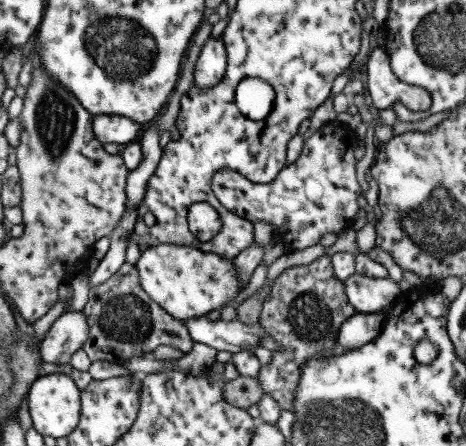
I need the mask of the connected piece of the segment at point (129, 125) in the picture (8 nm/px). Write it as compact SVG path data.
M99 114L93 117L93 131L95 137L102 143L128 145L137 138L141 124L120 115Z

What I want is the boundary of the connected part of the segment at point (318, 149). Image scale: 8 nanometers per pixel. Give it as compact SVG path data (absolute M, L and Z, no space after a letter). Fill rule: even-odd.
M334 126L332 134L322 132L312 133L303 143L302 154L293 164L284 167L276 178L268 184L256 184L248 177L229 168L221 168L212 177L210 191L220 201L226 210L235 213L240 218L251 223L265 220L274 224L273 234L282 238L282 246L286 253L296 250L304 250L308 246L314 246L320 242L322 236L334 232L339 235L352 228L360 210L358 196L363 194L362 188L356 179L356 164L354 149L359 144L359 139L354 130L348 130L348 126Z

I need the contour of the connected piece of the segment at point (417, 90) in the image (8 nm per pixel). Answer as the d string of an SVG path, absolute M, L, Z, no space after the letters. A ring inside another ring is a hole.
M378 46L370 53L364 68L366 68L365 73L366 76L368 76L368 78L366 78L366 88L368 89L368 94L370 94L370 98L373 100L373 106L378 108L378 110L384 110L385 108L392 109L393 105L400 103L417 115L426 114L426 111L432 104L430 93L425 88L402 82L396 74L394 74L385 46Z

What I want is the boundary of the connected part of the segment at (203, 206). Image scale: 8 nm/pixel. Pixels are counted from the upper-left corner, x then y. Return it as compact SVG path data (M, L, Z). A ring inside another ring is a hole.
M195 202L187 210L187 224L198 240L208 242L220 232L222 221L219 212L211 204Z

